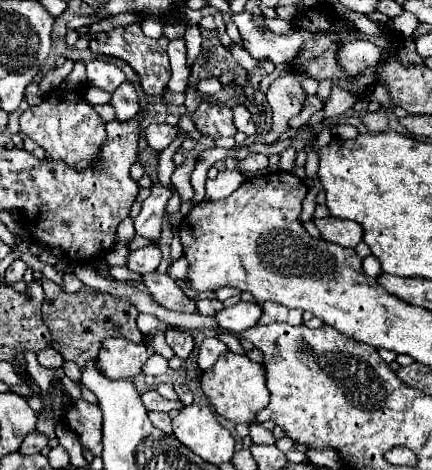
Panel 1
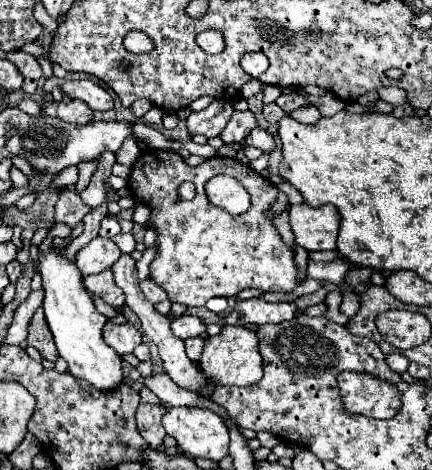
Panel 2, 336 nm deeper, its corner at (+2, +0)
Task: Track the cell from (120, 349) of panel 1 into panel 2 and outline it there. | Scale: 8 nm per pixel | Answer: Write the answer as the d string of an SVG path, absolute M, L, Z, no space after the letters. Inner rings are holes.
M113 324L103 326L103 340L119 354L131 354L141 344L141 332L133 324Z

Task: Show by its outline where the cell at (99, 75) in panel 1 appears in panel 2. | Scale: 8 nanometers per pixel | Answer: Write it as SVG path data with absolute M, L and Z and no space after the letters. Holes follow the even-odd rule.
M65 80L61 84L61 92L73 100L85 102L91 110L99 112L113 110L113 98L93 80Z

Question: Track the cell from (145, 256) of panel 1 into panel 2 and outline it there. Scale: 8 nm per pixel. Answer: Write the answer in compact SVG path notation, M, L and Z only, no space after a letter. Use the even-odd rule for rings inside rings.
M93 238L85 248L81 248L75 256L77 268L81 270L83 276L97 274L105 268L111 268L121 256L121 250L117 244L113 244L107 238Z

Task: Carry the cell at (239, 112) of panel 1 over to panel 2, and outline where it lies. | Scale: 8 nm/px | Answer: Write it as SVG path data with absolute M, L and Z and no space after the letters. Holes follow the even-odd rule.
M245 110L245 112L233 112L229 124L223 128L223 132L219 134L219 138L225 144L233 144L233 142L241 142L249 136L249 132L257 126L257 120L253 116L253 112Z

